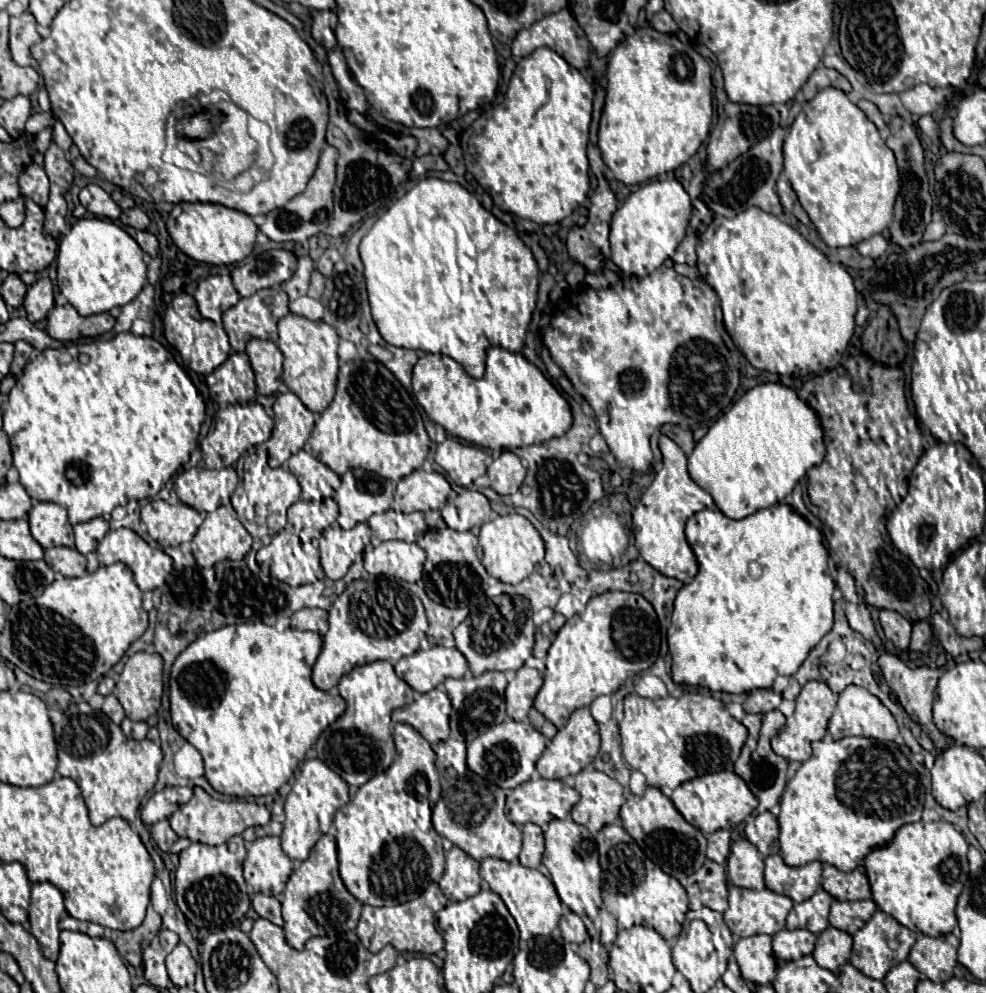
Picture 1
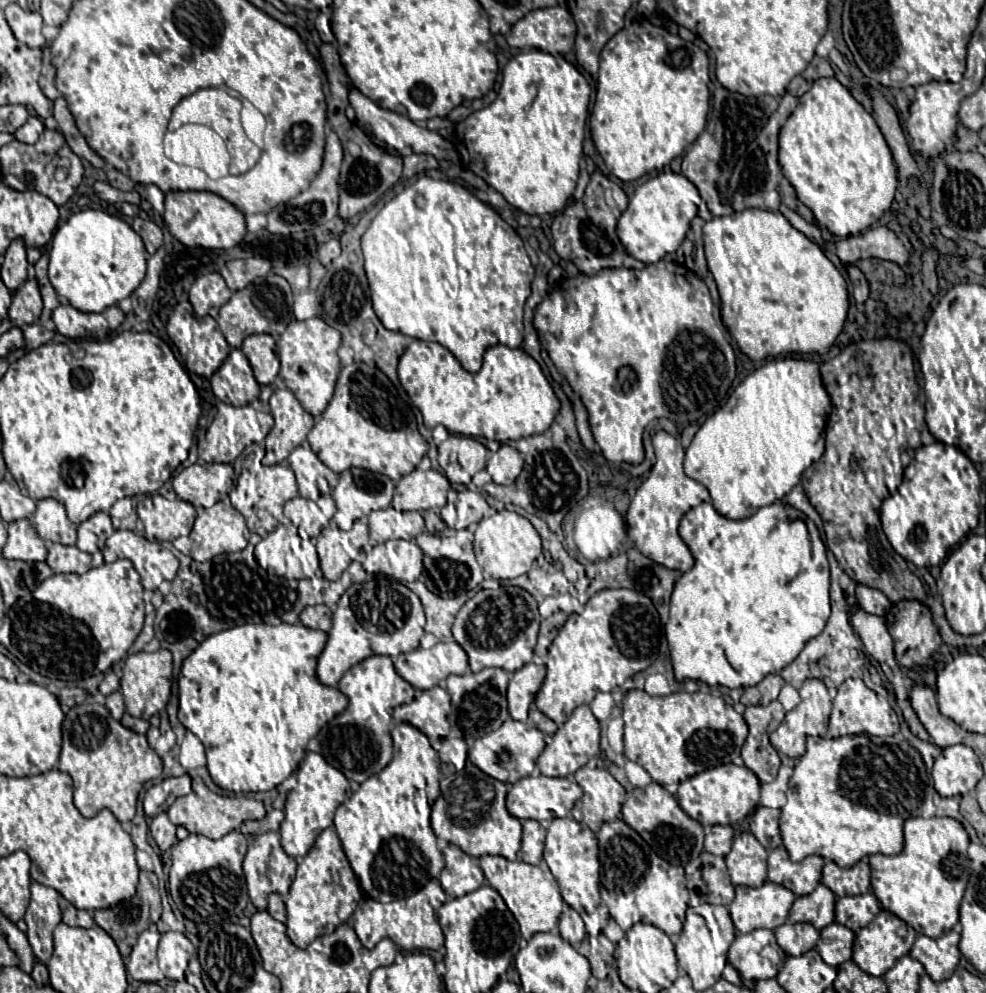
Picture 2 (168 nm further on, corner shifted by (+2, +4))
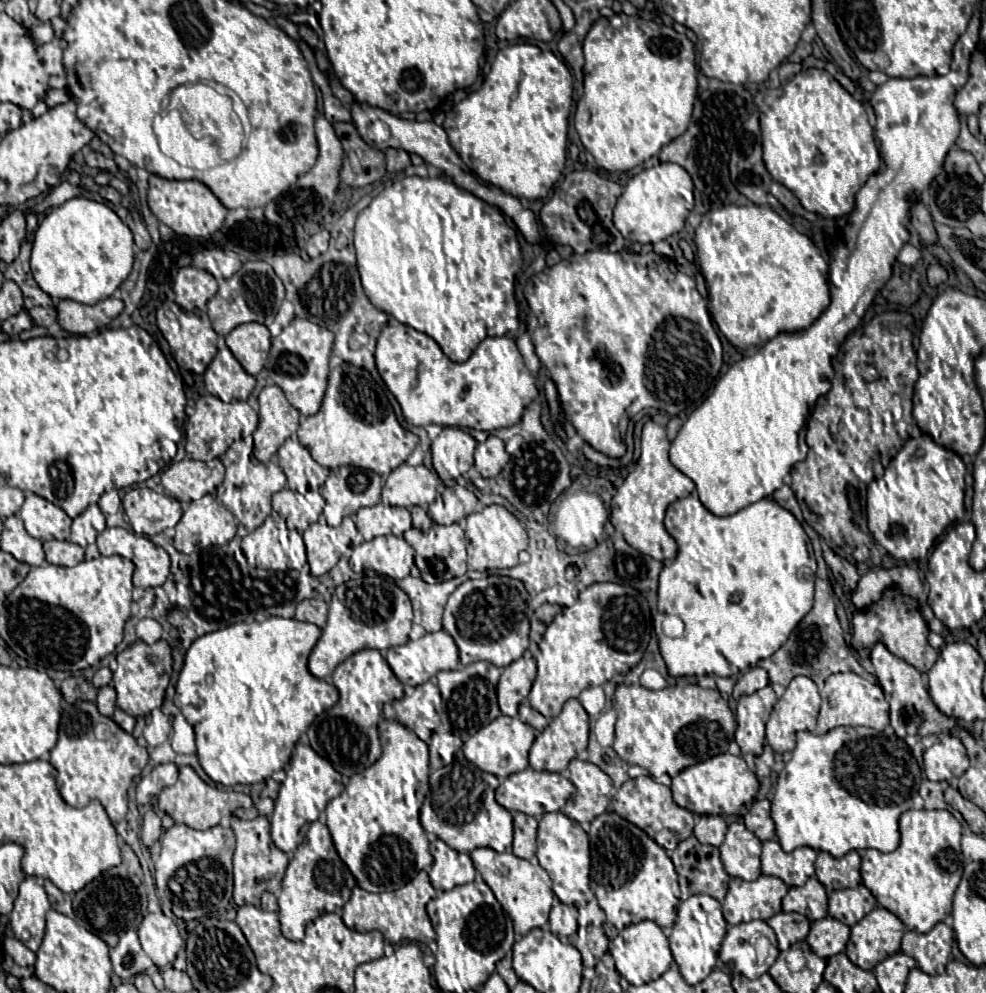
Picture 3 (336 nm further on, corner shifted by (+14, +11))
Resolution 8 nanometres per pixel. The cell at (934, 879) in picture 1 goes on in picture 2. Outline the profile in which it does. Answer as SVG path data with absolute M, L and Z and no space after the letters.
M912 817L904 823L904 849L900 855L870 855L870 867L872 867L872 891L882 903L882 909L898 915L902 921L906 921L910 927L916 929L916 933L924 933L932 939L938 939L942 933L950 931L958 923L958 909L962 895L966 891L966 883L970 877L970 859L968 859L968 833L962 827L960 821L950 817Z

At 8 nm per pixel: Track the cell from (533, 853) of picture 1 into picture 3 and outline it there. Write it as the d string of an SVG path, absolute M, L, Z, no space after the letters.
M512 812L514 818L514 854L518 858L530 860L536 852L536 826L538 822L532 816L522 812Z

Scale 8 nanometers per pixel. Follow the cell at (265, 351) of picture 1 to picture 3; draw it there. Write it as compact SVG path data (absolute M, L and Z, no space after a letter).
M256 322L240 324L226 336L226 344L242 368L256 376L268 358L270 332L266 326Z

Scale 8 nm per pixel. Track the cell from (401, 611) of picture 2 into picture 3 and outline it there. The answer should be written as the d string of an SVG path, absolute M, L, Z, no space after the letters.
M364 572L362 580L350 580L336 586L328 608L328 622L322 628L322 636L310 652L308 668L316 678L326 678L334 668L364 648L386 650L394 644L406 644L412 626L410 598L388 576L376 572Z

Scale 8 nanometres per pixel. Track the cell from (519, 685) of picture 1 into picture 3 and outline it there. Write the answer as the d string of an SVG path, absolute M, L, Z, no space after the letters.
M527 653L502 670L498 682L498 704L506 716L516 716L520 702L528 696L536 677L536 661Z

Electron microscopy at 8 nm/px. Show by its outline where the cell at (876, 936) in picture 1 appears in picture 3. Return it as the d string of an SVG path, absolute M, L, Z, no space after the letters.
M876 906L850 930L846 956L852 964L872 970L878 962L900 950L904 930L906 926L892 912Z

